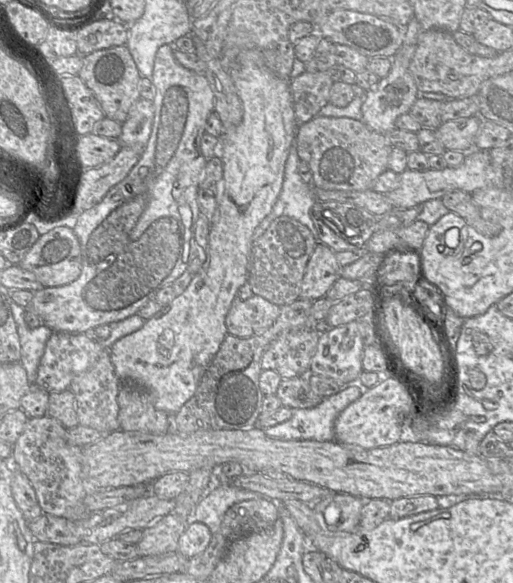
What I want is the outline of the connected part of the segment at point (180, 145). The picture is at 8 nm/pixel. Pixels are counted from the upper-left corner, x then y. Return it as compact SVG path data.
M169 44L162 45L156 53L151 81L155 86L155 96L152 101L154 105L154 119L150 137L138 162L121 182L107 192L99 203L79 215L73 229L81 248L81 273L79 277L75 281L63 286L44 287L41 290L33 291L34 296L28 306L25 307L26 310L32 310L36 313L42 319L42 325L46 325L53 332L86 333L99 325L124 320L136 314L147 301L154 299L159 289L172 284L187 270L194 244L195 222L200 214L197 190L207 163L207 159L201 152L200 142L203 134L206 132L208 116L214 111L214 94L206 76L197 74L179 64L173 54L173 45Z

